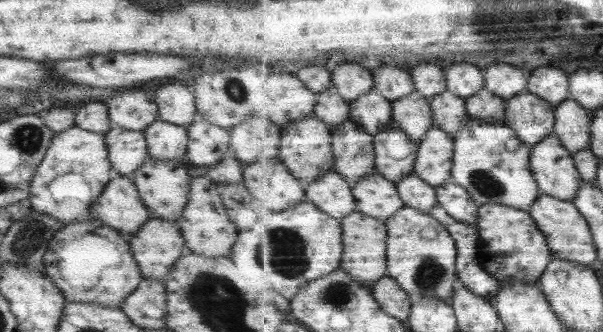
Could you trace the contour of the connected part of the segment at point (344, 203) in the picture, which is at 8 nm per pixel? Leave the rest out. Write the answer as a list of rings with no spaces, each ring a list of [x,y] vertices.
[[[337,170],[307,186],[307,200],[341,221],[357,211],[354,185]]]

